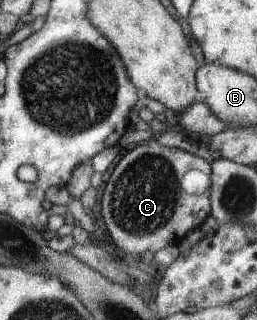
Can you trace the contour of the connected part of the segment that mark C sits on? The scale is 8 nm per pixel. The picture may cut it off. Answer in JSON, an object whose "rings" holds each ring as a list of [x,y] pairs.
{"rings":[[[157,137],[150,138],[147,142],[128,151],[114,168],[111,180],[106,183],[105,196],[102,197],[101,202],[102,215],[115,244],[127,253],[140,255],[151,251],[154,254],[166,246],[177,246],[188,232],[194,228],[200,228],[205,218],[211,216],[212,192],[211,190],[189,192],[187,188],[183,188],[185,176],[193,170],[203,172],[207,178],[211,176],[211,164],[207,160],[183,150],[167,148],[161,145]]]}

